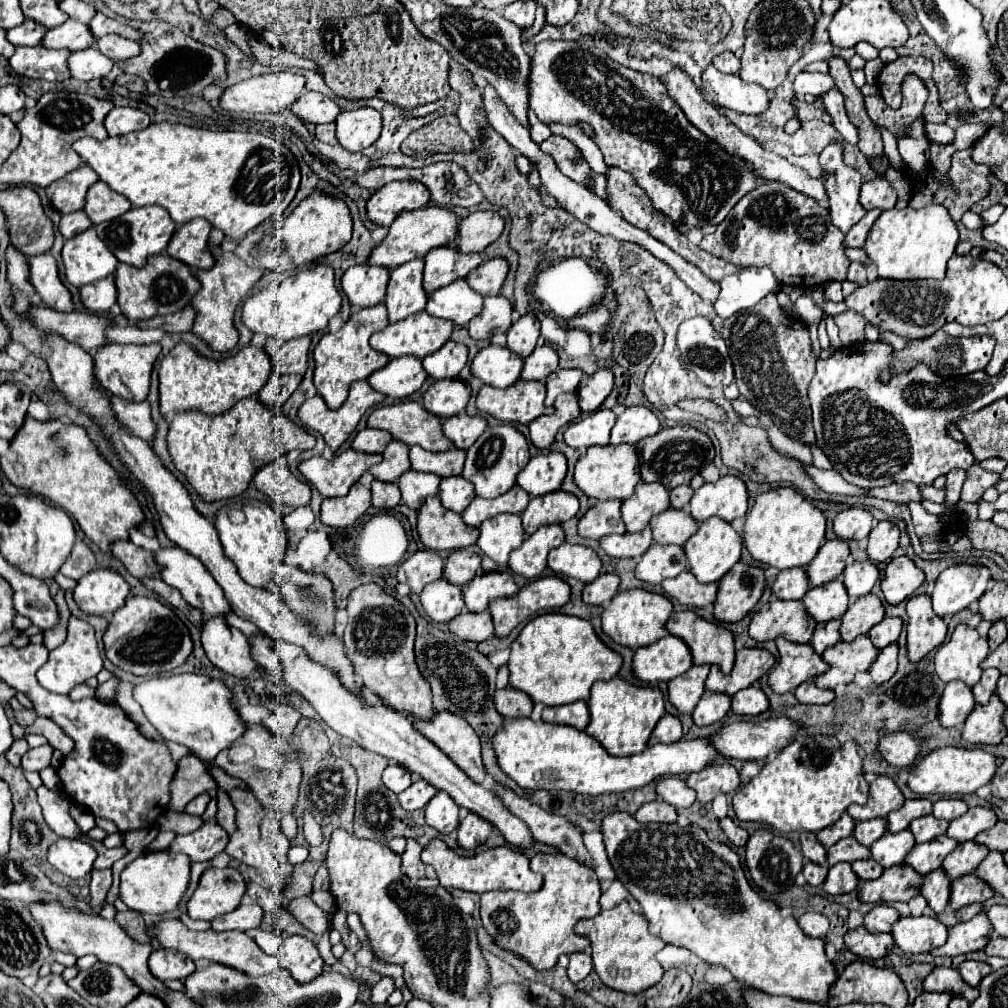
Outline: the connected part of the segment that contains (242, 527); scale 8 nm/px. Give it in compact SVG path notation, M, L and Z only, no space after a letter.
M249 500L243 504L245 512L245 522L243 524L233 524L227 518L227 508L219 508L215 516L215 528L219 530L223 550L225 554L235 562L241 578L257 588L263 588L269 580L271 574L275 572L277 564L283 562L285 548L287 548L287 534L283 526L283 516L273 510L271 504L261 502L261 500Z

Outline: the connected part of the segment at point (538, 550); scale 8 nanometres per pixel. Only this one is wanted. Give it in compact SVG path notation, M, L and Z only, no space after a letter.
M545 524L535 534L511 552L509 568L525 578L537 578L547 568L547 554L565 542L565 532L559 524Z

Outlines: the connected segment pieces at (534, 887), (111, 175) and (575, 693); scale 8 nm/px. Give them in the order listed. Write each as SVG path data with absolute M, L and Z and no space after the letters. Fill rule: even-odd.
M433 838L427 848L423 848L421 860L425 864L431 864L437 872L437 878L443 888L461 888L469 892L489 892L489 890L519 890L519 892L537 892L543 884L541 874L535 874L529 868L529 858L525 852L513 850L509 846L495 846L487 848L485 852L479 852L475 856L459 856L455 850L451 850L443 840Z
M159 122L141 132L111 136L103 142L81 138L73 144L73 150L109 188L127 196L133 206L157 204L163 206L177 224L205 218L227 236L243 238L265 218L275 212L281 214L299 188L299 164L291 158L291 150L281 144L275 150L273 144L271 150L265 150L267 146L261 144L265 140L273 138L255 132L219 132L177 122ZM239 142L245 146L239 148Z
M541 614L531 622L527 622L521 634L517 636L517 640L511 644L511 658L507 662L509 684L515 690L525 692L533 702L541 702L545 706L563 706L577 700L587 702L593 682L611 680L619 672L621 664L623 664L623 658L599 640L591 622L577 616L567 616L567 614Z

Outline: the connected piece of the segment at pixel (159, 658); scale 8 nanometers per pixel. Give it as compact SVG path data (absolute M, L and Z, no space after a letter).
M127 596L127 602L113 614L103 636L105 656L121 670L137 676L165 674L181 666L193 652L193 642L187 626L175 610L157 598Z

